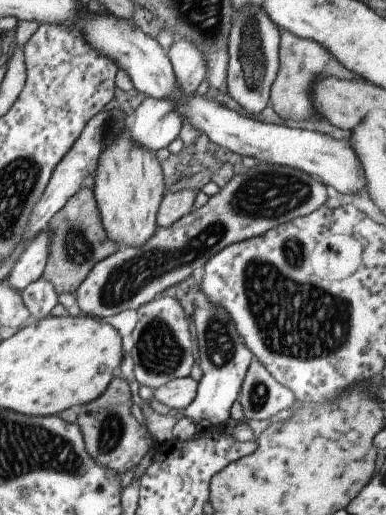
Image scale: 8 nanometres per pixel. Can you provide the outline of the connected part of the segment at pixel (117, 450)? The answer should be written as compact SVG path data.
M114 377L105 392L94 401L78 408L77 426L84 436L87 454L98 464L115 471L126 472L141 462L153 447L153 439L131 413L131 389L126 377Z

